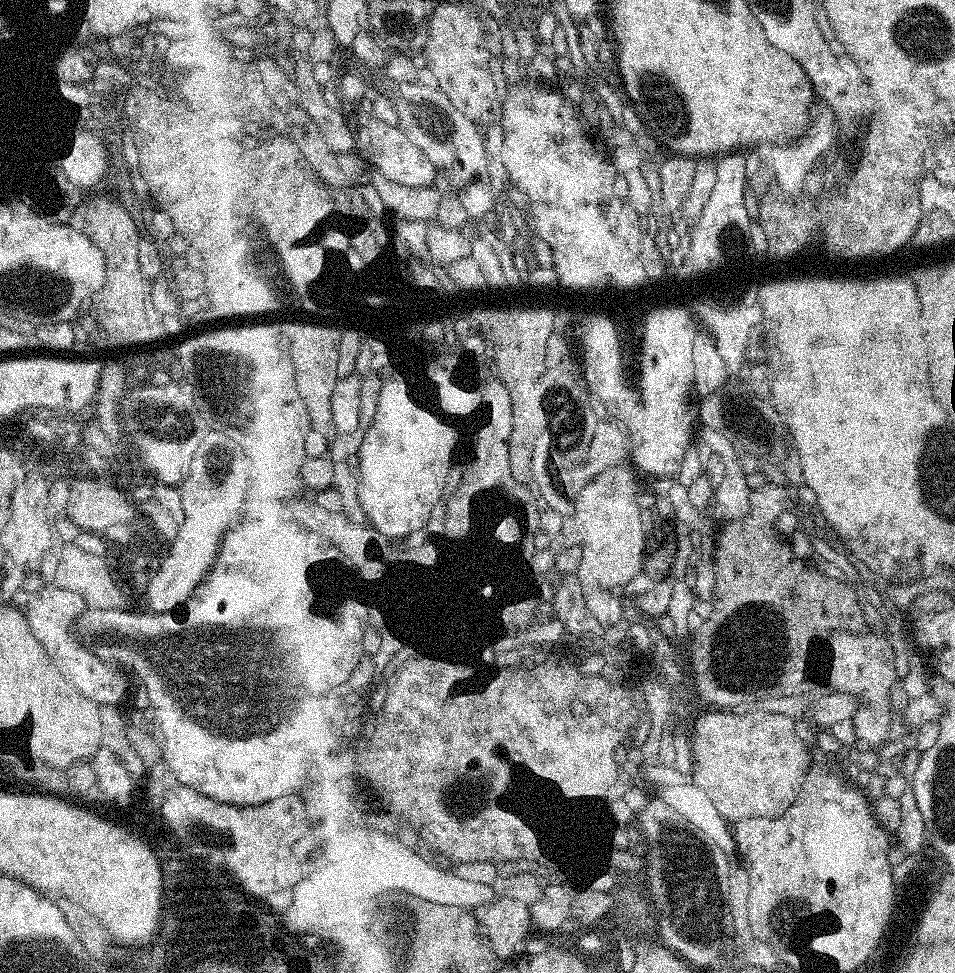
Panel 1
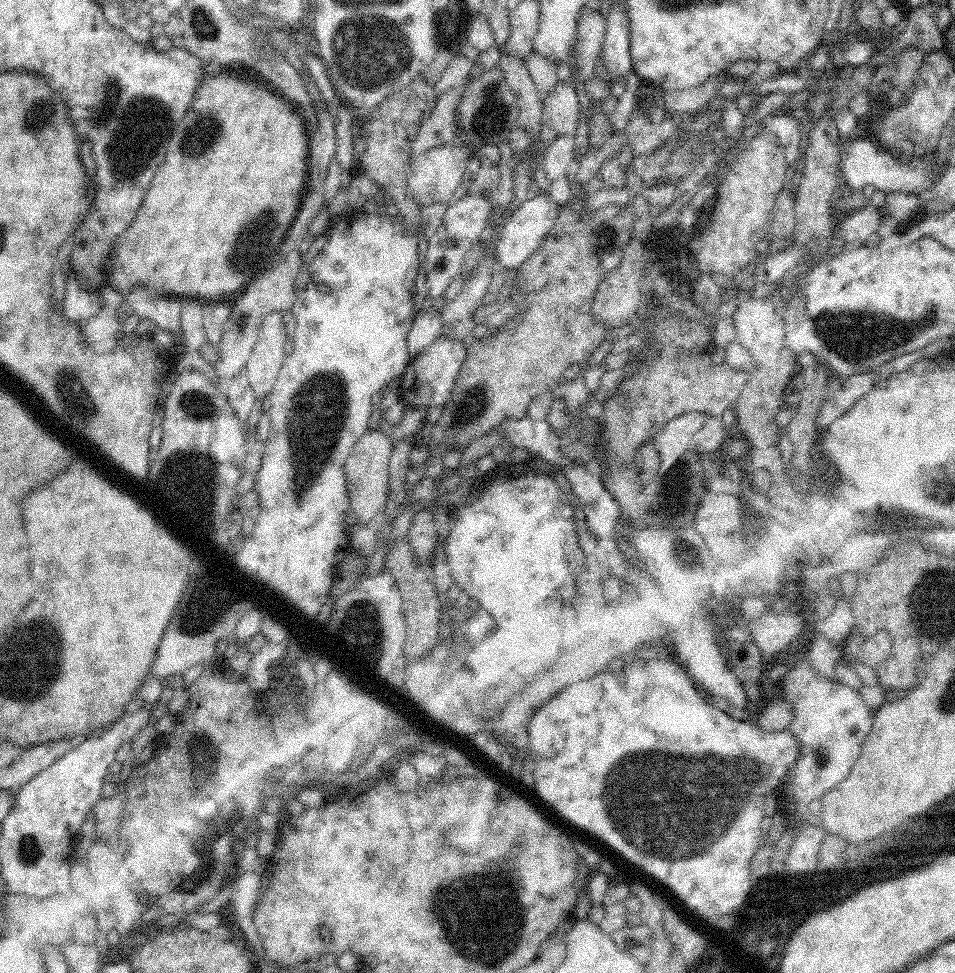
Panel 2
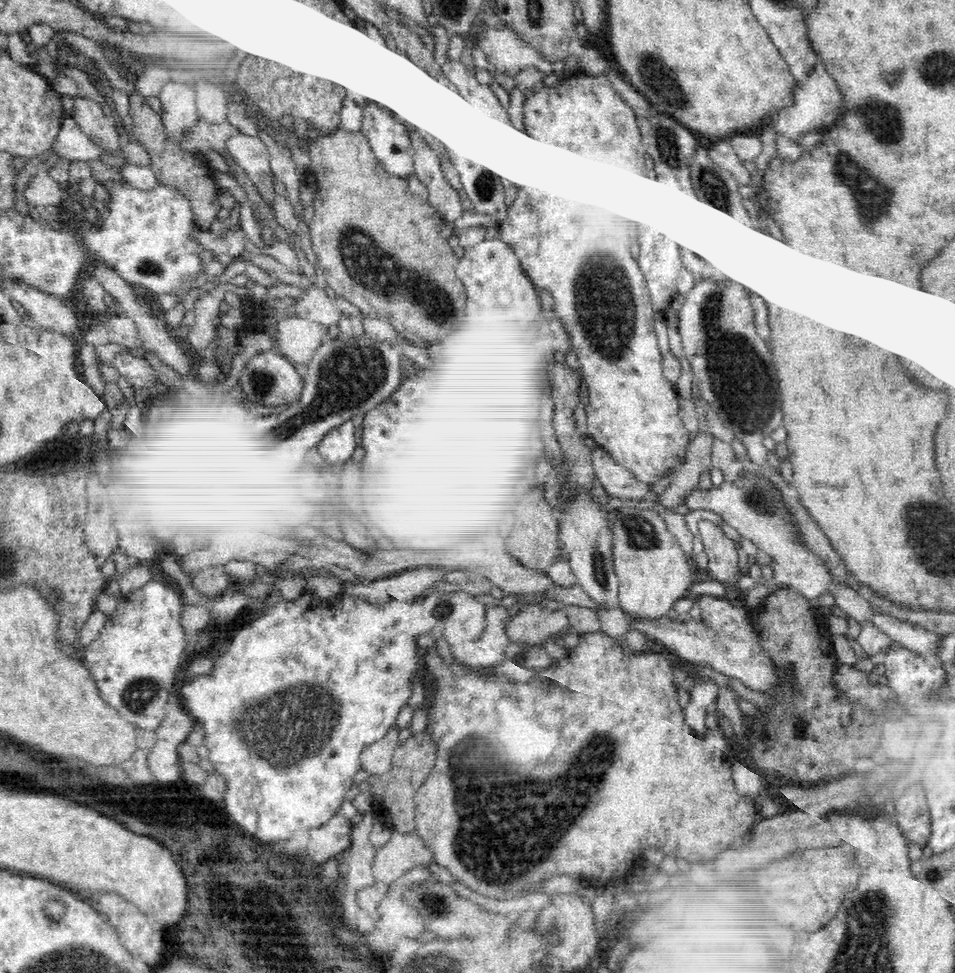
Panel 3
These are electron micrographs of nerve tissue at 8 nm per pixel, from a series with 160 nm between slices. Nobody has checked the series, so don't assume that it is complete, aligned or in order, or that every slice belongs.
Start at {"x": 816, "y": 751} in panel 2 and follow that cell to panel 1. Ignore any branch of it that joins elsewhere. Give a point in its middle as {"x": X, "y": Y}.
{"x": 49, "y": 614}

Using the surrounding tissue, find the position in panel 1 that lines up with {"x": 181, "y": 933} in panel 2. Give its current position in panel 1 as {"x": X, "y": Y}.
{"x": 761, "y": 723}

